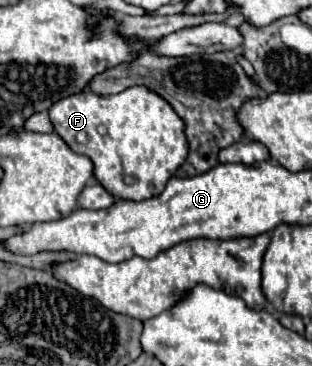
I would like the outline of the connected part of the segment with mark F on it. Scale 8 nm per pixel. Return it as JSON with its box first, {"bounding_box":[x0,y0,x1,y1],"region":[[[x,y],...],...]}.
{"bounding_box":[49,86,189,200],"region":[[[133,86],[115,96],[99,96],[93,92],[81,92],[49,108],[49,118],[55,132],[79,154],[85,154],[93,162],[95,180],[113,194],[113,198],[125,200],[145,200],[161,194],[165,182],[175,174],[175,170],[185,162],[189,146],[183,134],[183,120],[175,110],[155,92],[145,86]]]}

